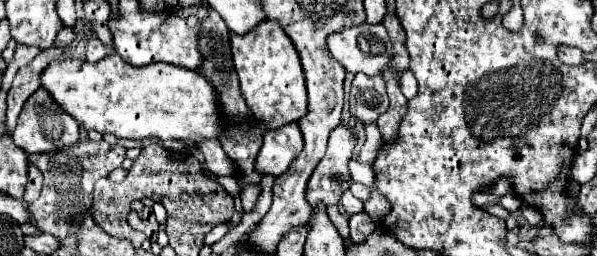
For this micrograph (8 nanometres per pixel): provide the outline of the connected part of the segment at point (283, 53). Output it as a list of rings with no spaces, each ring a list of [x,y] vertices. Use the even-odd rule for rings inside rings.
[[[262,21],[258,27],[254,27],[254,31],[248,31],[246,35],[230,33],[230,43],[242,95],[256,121],[264,129],[284,127],[286,123],[298,121],[302,115],[306,115],[308,95],[302,65],[290,37],[276,21]]]

